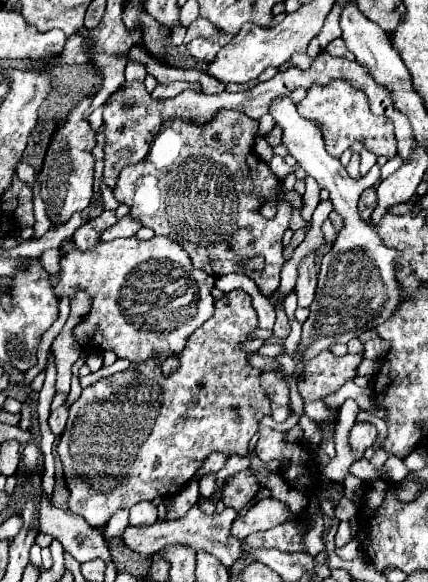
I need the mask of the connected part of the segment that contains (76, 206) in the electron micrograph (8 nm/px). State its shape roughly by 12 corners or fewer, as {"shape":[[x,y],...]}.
{"shape":[[84,98],[40,170],[52,228],[88,208],[96,132]]}

